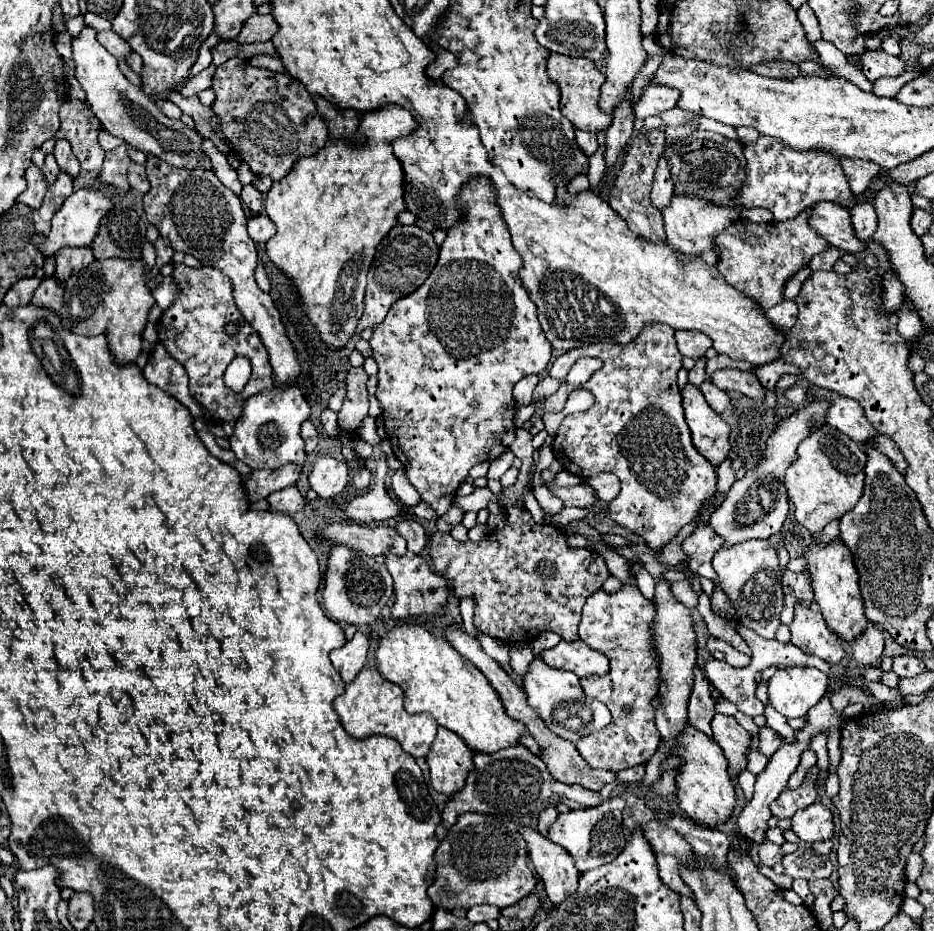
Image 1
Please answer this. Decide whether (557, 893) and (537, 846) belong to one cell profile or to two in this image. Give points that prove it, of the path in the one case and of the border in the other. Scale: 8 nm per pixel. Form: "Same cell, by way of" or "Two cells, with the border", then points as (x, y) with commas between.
Same cell, by way of (543, 859)

